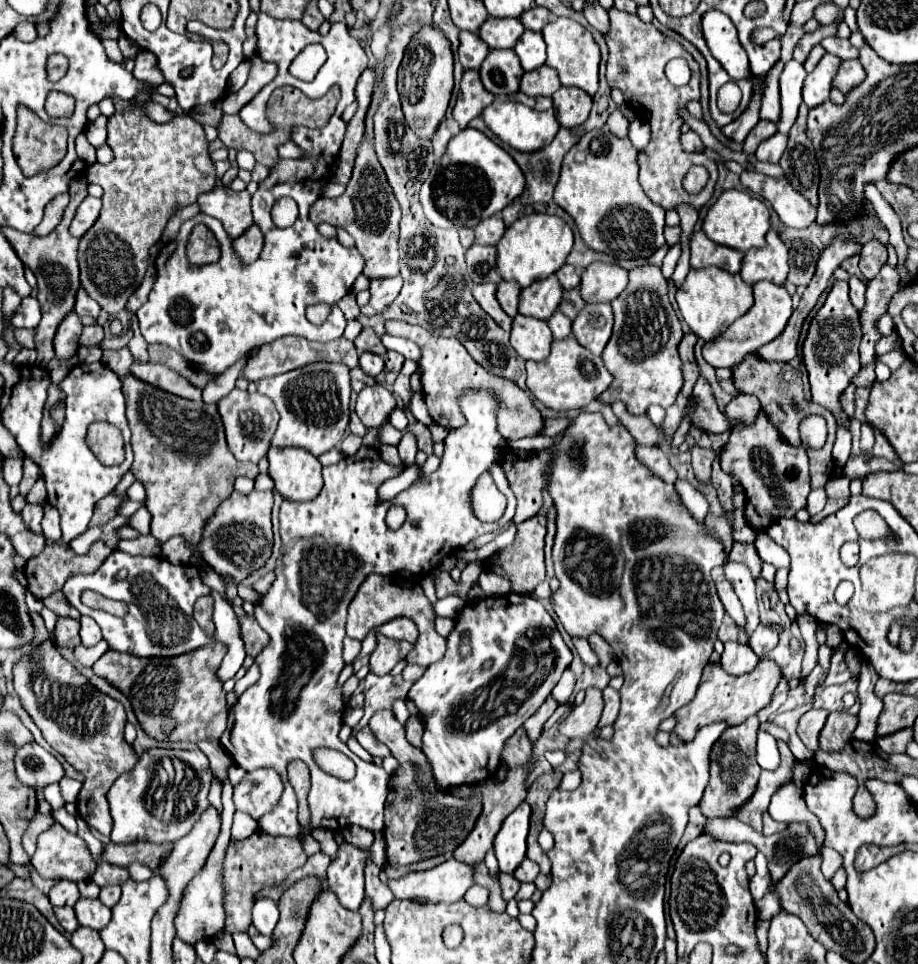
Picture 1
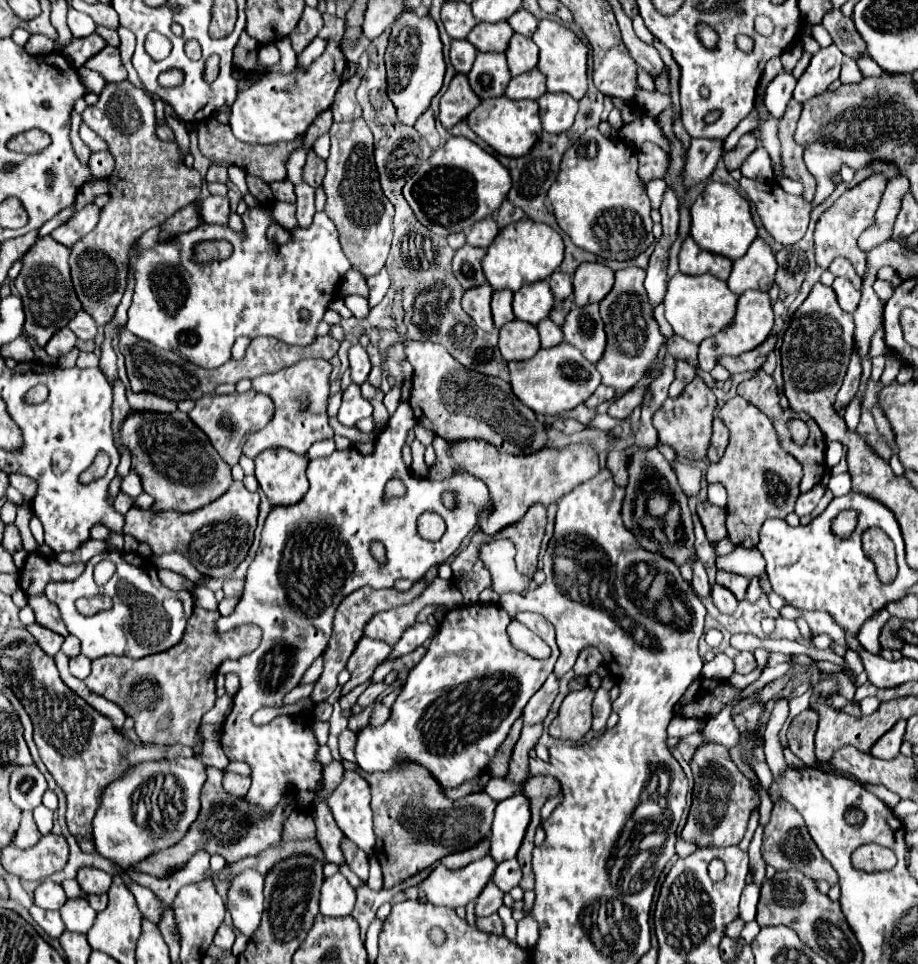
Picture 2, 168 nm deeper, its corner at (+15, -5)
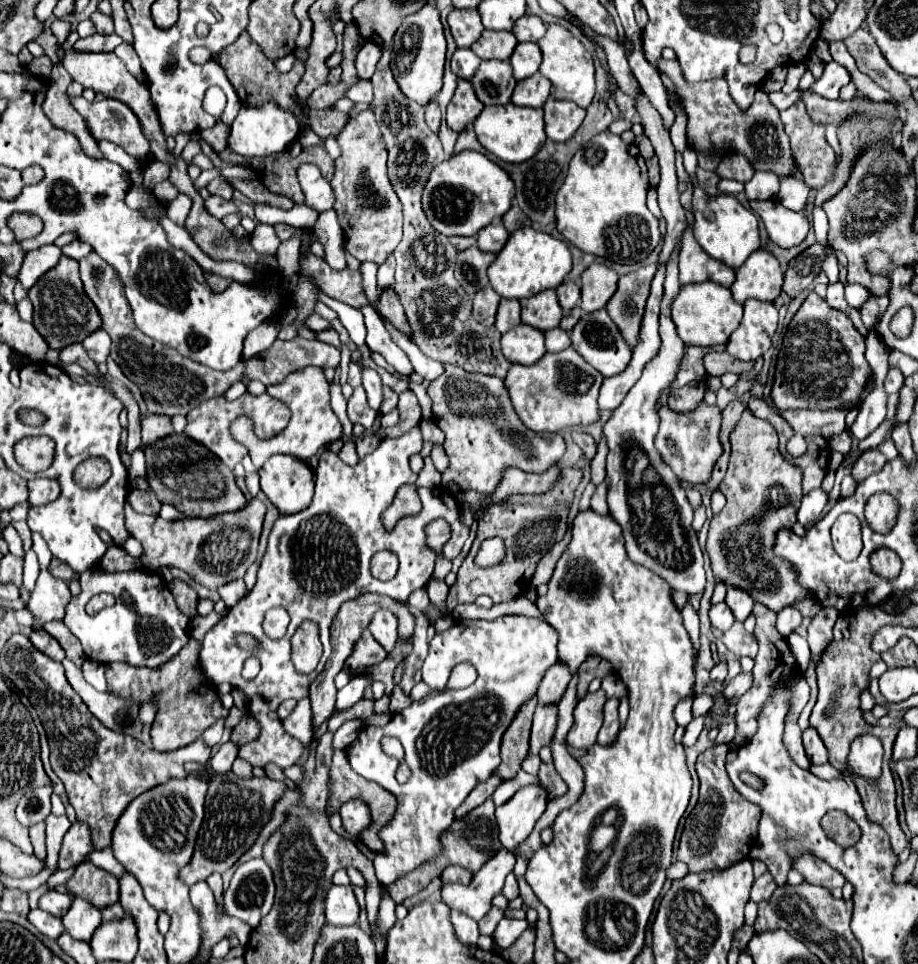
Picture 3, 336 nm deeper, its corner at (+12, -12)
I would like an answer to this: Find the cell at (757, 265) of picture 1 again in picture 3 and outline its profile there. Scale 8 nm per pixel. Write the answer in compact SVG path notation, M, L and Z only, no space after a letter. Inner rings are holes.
M756 249L736 271L736 281L730 291L738 303L746 299L774 301L782 291L782 281L784 273L778 259L766 249Z

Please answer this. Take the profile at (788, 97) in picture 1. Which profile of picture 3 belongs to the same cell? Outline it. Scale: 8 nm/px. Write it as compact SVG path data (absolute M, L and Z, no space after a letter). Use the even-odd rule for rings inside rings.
M784 177L780 181L780 193L778 193L778 201L792 211L802 211L808 203L808 185L798 179L798 177Z

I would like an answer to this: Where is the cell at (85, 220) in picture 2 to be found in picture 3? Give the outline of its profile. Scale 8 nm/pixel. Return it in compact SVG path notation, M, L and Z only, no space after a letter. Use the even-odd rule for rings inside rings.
M78 239L62 247L62 253L66 257L70 257L70 259L76 259L76 261L80 261L82 257L86 257L90 251L92 251L92 247L88 243L84 243L84 241L78 241Z

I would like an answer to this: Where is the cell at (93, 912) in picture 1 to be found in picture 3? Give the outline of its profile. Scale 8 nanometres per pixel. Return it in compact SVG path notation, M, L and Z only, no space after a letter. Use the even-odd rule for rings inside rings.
M76 897L72 901L70 911L62 917L62 923L66 927L66 931L72 937L78 937L80 941L90 941L92 933L96 931L96 927L102 923L102 913L98 907L94 907L92 903Z

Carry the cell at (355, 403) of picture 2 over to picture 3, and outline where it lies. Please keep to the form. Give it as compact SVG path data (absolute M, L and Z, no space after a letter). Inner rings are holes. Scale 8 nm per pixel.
M362 385L356 387L354 395L348 401L348 417L350 417L350 421L352 423L360 423L364 429L370 429L374 425L374 421L376 421L376 415L378 413L366 401L364 387Z

